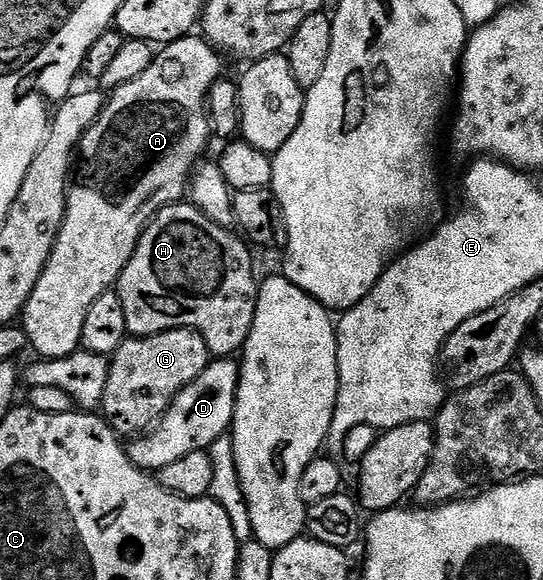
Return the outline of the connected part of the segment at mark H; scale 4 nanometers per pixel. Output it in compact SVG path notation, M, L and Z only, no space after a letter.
M190 202L162 208L141 234L133 250L133 258L129 258L125 270L119 275L117 291L121 306L125 306L128 333L132 337L152 336L188 328L205 338L212 357L234 357L249 338L259 297L260 281L255 280L255 264L251 261L250 250L248 241L242 235L231 228L222 228Z

